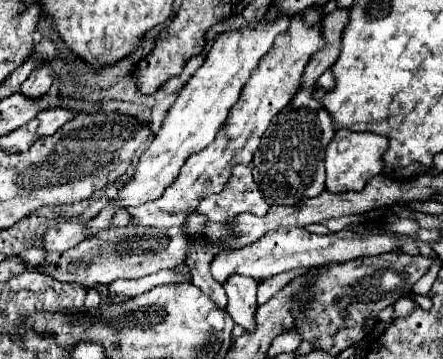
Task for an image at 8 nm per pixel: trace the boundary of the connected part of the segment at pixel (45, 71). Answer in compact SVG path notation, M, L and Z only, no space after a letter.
M36 67L30 77L22 83L20 93L24 93L24 97L44 97L48 93L52 85L52 69L50 67Z

